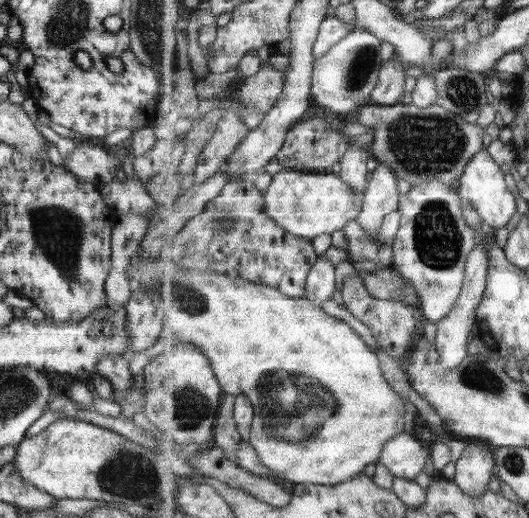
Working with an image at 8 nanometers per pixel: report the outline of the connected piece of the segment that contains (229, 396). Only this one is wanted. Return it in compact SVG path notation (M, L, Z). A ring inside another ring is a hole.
M226 393L225 400L221 407L221 417L216 425L216 441L217 445L224 447L233 461L238 461L239 427L237 427L237 419L235 419L235 405L237 405L237 395L234 393Z

